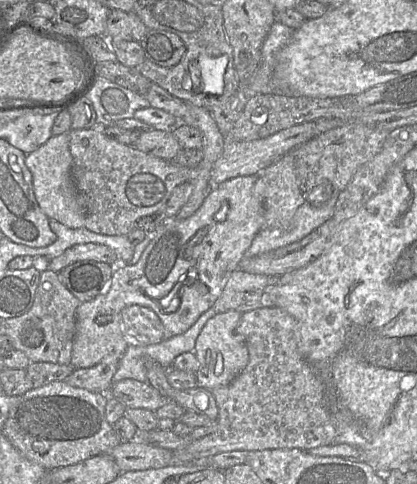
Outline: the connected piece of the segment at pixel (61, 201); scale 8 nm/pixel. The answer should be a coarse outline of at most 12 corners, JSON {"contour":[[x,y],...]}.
{"contour":[[69,132],[25,157],[41,211],[83,228]]}

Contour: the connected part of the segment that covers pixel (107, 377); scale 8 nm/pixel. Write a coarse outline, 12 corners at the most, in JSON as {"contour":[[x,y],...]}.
{"contour":[[100,362],[74,369],[73,387],[107,393],[118,363]]}

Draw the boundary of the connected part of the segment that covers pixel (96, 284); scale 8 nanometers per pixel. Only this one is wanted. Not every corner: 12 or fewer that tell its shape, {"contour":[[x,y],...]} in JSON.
{"contour":[[94,260],[58,274],[82,303],[108,287],[116,266]]}

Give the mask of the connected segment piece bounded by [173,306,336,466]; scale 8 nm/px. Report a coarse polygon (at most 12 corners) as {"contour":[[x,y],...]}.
{"contour":[[279,307],[241,314],[249,361],[176,465],[331,445],[324,385]]}

